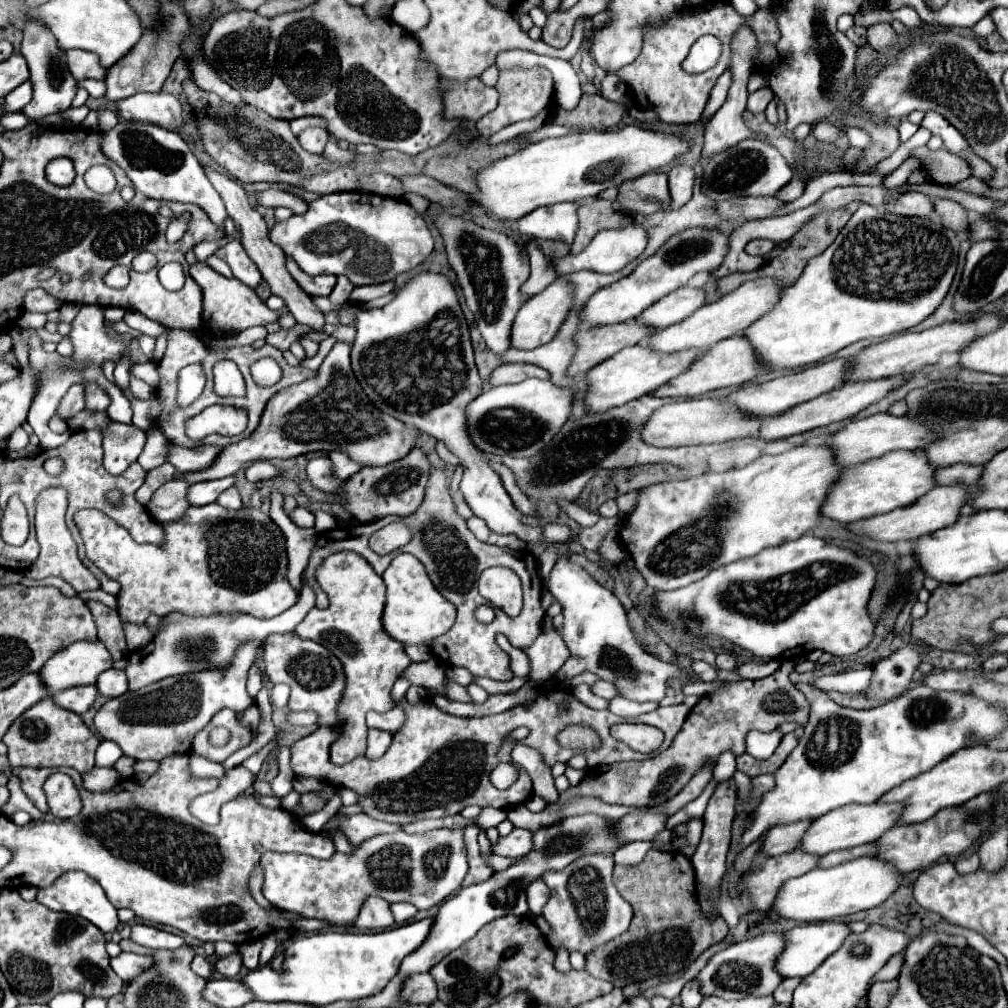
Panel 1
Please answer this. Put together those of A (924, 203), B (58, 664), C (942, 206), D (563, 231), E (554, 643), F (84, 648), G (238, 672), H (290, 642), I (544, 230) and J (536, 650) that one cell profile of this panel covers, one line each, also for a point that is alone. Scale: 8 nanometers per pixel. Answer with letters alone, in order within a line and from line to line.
A
B F
C
D I
E J
G
H

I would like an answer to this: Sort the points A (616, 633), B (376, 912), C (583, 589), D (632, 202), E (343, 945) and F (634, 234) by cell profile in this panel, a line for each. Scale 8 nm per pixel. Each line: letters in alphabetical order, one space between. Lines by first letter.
A C
B
D
E
F

